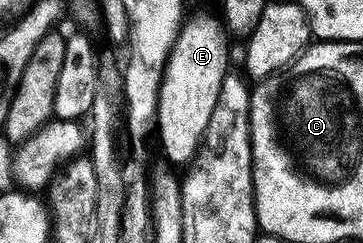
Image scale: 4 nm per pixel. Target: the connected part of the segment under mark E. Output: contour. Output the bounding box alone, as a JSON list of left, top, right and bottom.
[155,17,230,163]

